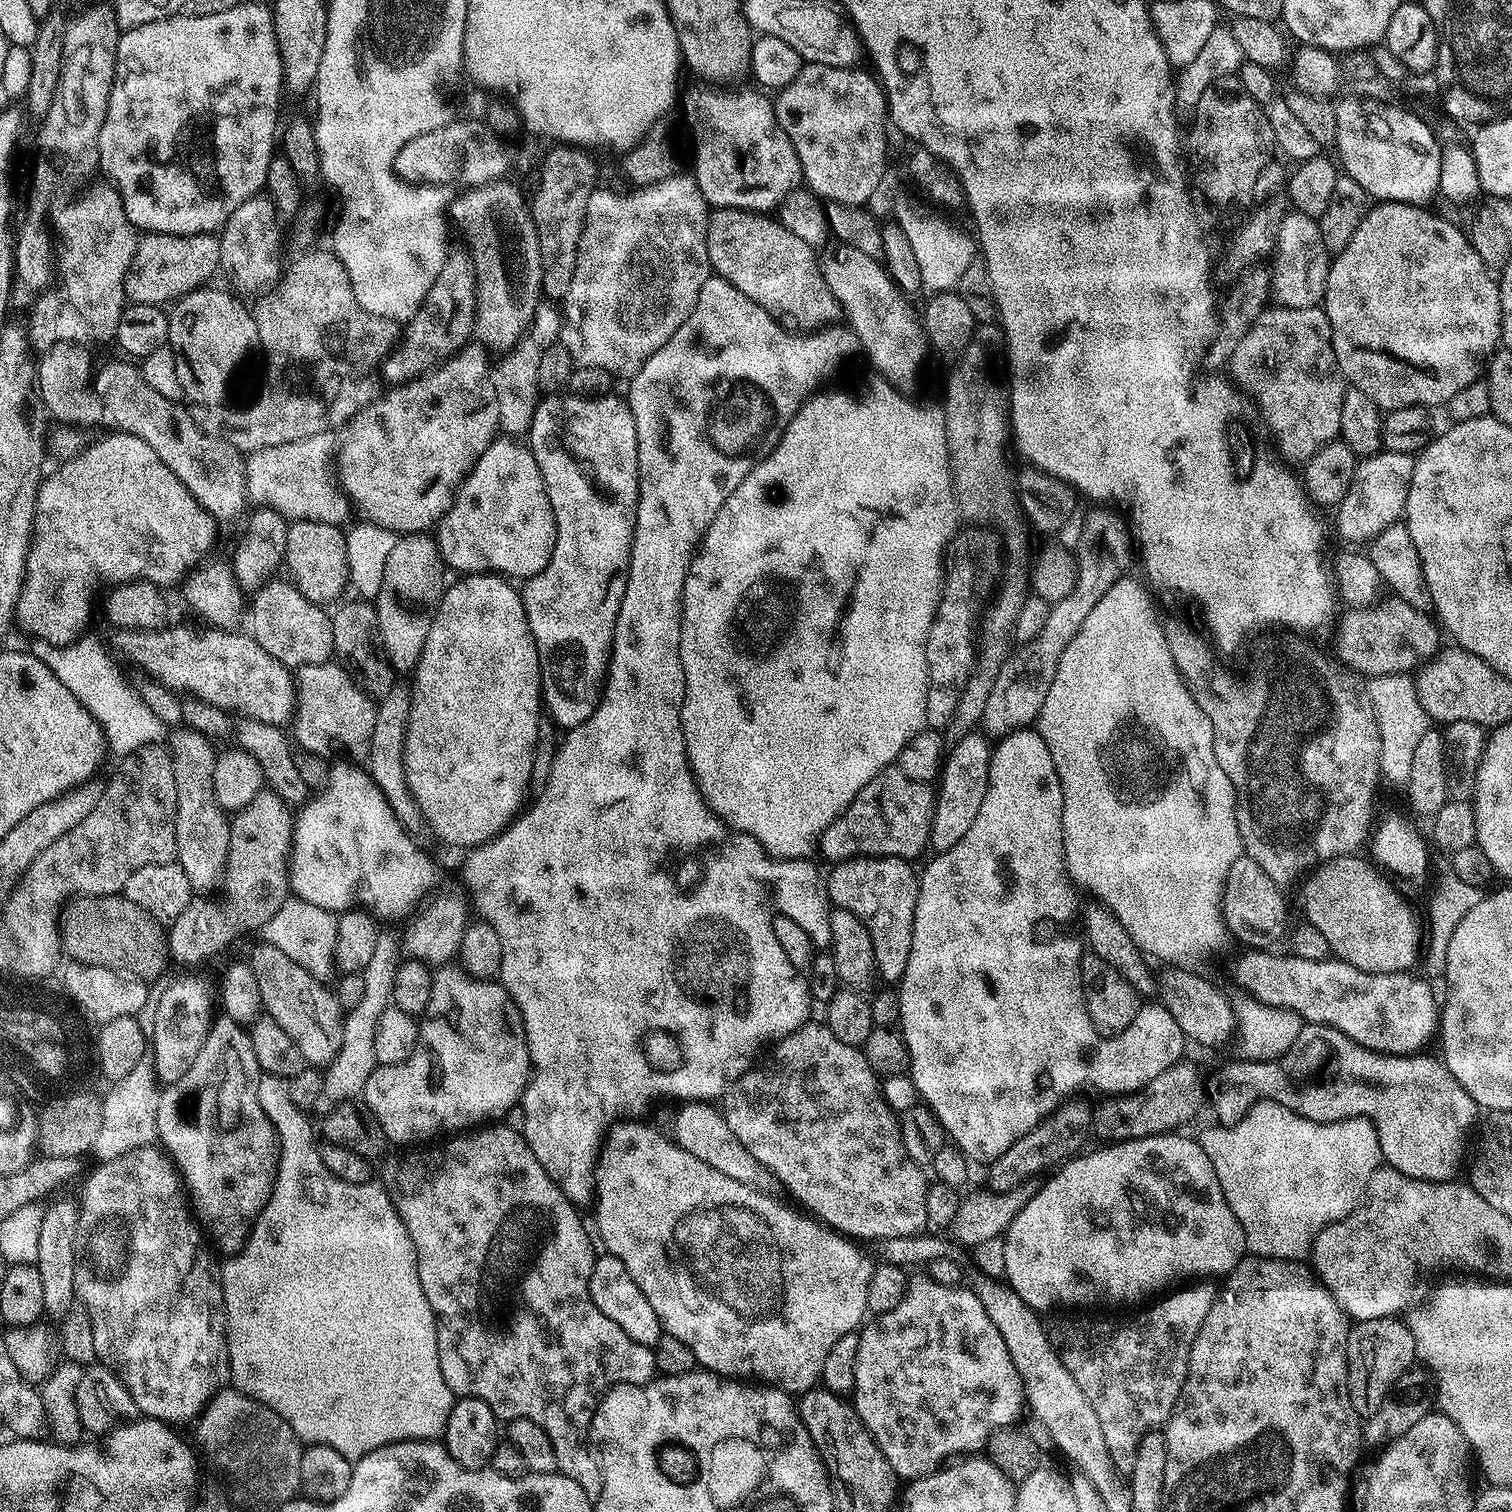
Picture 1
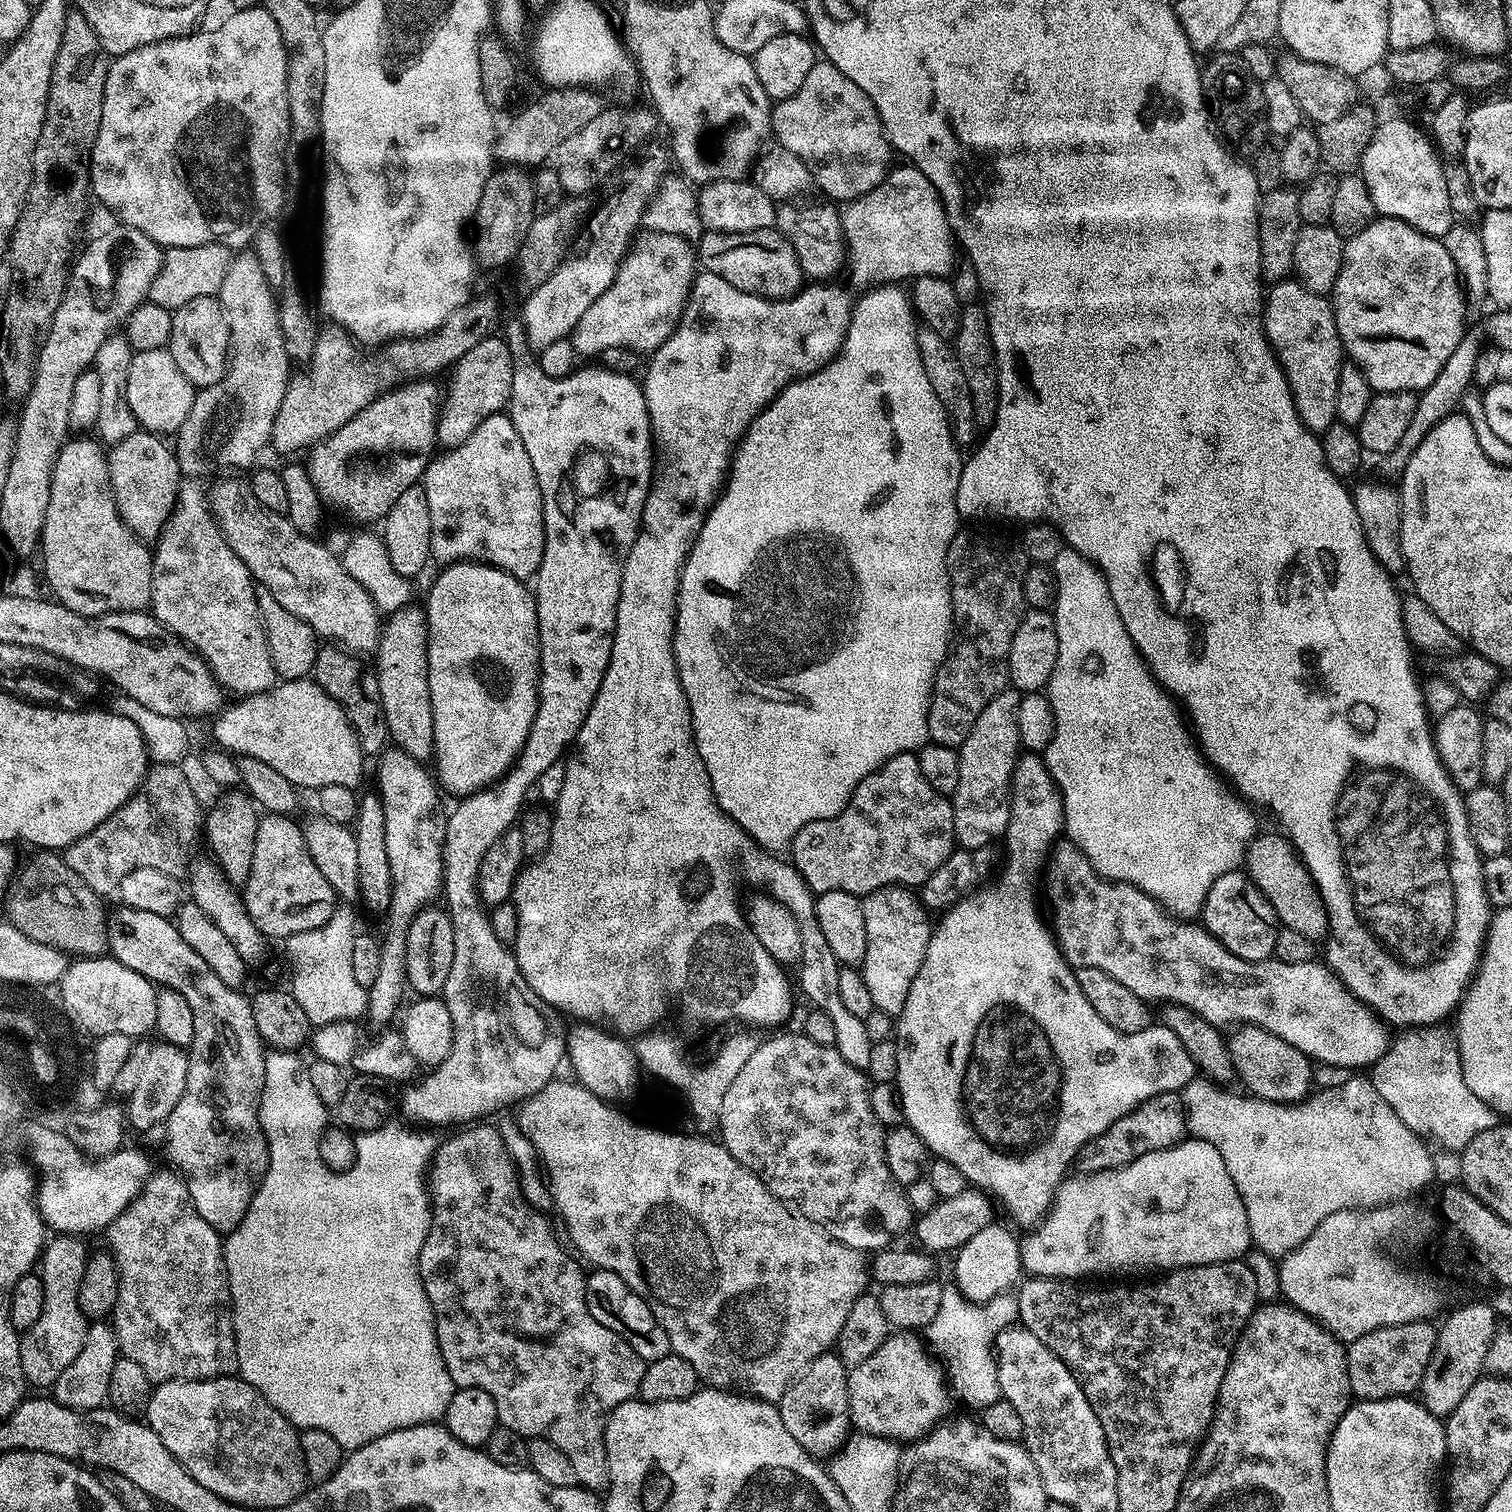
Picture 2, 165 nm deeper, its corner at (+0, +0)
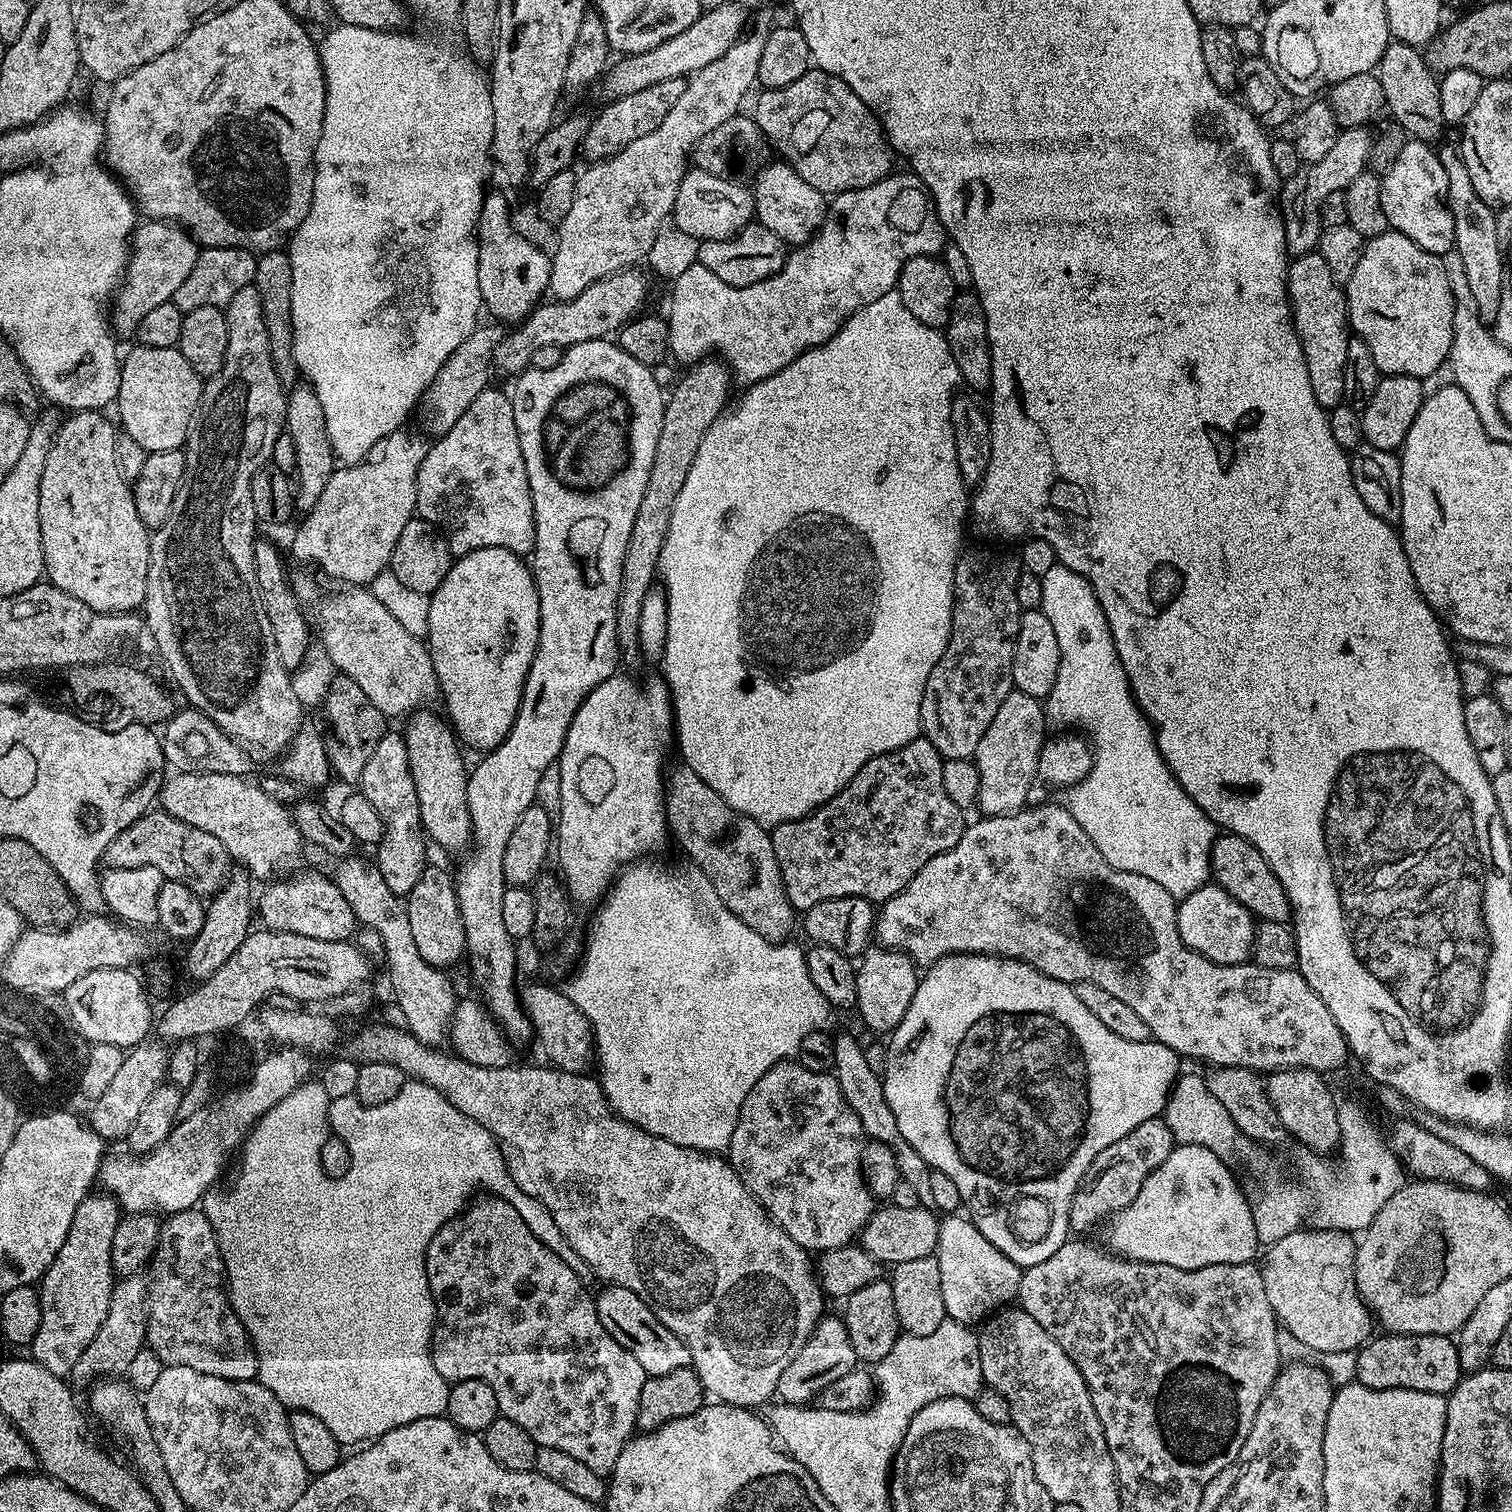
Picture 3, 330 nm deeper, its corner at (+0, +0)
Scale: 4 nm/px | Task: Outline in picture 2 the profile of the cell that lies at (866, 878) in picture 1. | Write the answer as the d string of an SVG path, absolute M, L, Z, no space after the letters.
M890 884L879 888L861 899L862 918L866 918L866 958L862 971L866 986L874 998L874 1006L893 1018L899 1017L902 1006L906 1006L906 994L910 994L910 982L926 958L926 946L932 937L933 921L911 887Z

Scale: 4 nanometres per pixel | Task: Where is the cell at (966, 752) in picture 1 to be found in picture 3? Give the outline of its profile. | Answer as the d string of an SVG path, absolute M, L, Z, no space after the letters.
M1013 690L1006 702L998 706L998 714L994 714L994 722L990 722L986 734L982 734L974 757L978 770L976 802L985 817L1009 816L1029 803L1028 795L1032 792L1032 784L1037 783L1038 758L1046 739L1044 724L1043 703L1030 694Z

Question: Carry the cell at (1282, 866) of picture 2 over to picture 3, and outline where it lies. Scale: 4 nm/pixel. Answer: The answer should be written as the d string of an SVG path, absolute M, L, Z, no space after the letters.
M1231 834L1217 835L1216 841L1212 843L1210 862L1210 876L1214 883L1226 890L1230 898L1242 902L1242 906L1246 906L1246 910L1250 910L1253 917L1270 922L1289 923L1288 895L1282 890L1266 858L1262 858L1262 854L1249 840Z

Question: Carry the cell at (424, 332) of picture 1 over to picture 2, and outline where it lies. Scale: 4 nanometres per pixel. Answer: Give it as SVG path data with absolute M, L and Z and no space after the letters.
M504 166L493 171L488 177L474 217L474 224L477 224L474 256L479 267L481 264L484 268L500 268L503 264L511 265L515 261L532 225L535 208L536 195L532 176L525 169L519 166Z

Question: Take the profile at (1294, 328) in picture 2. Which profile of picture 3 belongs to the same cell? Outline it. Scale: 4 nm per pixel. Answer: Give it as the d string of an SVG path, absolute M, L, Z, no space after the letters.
M1320 251L1291 257L1288 266L1288 300L1292 303L1292 325L1296 327L1298 338L1302 342L1302 350L1306 354L1306 370L1310 370L1310 386L1314 390L1314 398L1318 398L1318 402L1325 410L1337 408L1346 400L1344 371L1346 346L1350 339L1348 298L1345 289L1334 278L1334 274L1330 274L1330 266L1326 266L1326 258L1322 258Z

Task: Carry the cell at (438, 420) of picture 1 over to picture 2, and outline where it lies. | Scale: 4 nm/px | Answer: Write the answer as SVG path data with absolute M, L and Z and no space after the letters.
M493 334L488 339L478 342L474 350L462 354L462 358L456 361L450 375L452 377L448 380L448 393L445 396L443 393L436 418L436 439L440 444L444 443L443 447L448 450L455 448L466 438L470 438L470 434L478 430L483 420L503 413L507 409L510 390L514 387L514 361L508 349L508 341Z

